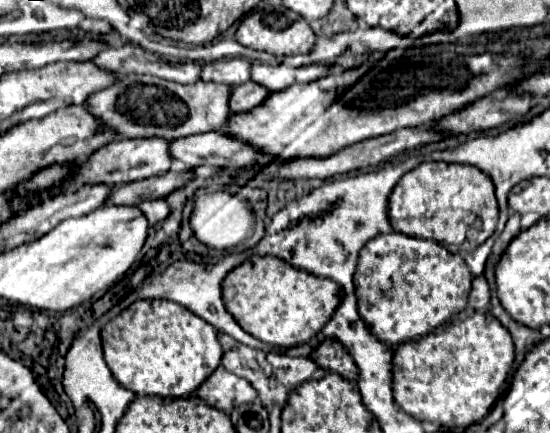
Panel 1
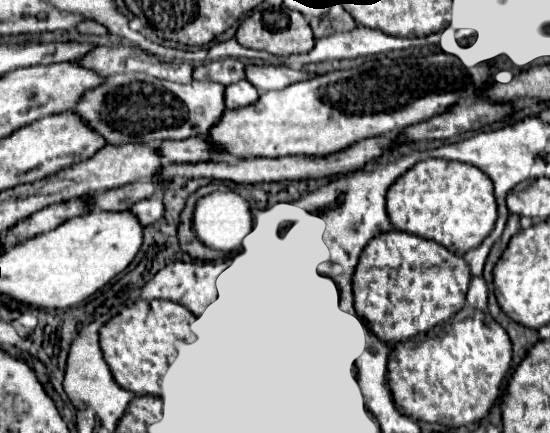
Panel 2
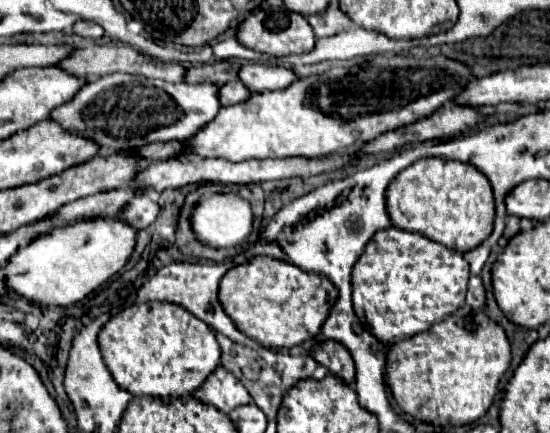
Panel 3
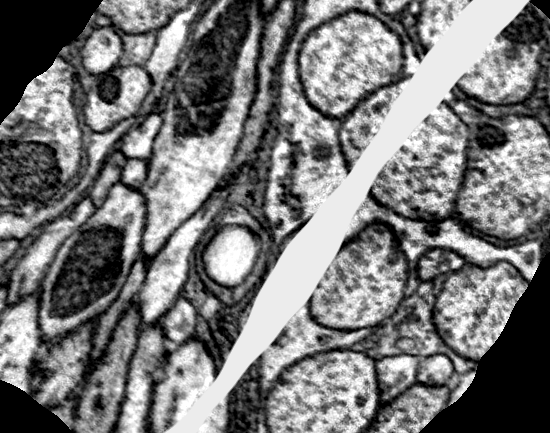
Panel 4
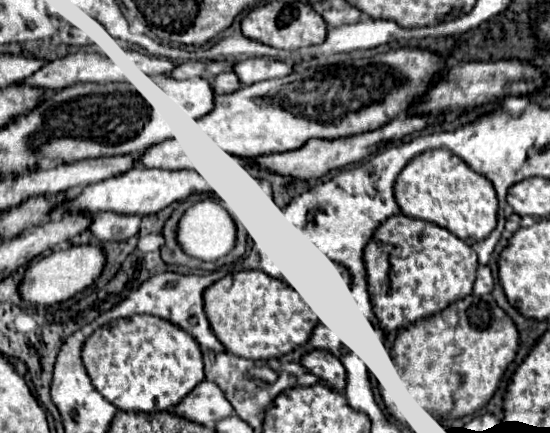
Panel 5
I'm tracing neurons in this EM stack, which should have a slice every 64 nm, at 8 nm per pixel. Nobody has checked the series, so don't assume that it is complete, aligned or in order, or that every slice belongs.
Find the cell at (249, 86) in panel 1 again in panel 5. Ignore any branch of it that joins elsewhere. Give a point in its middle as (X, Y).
(227, 83)

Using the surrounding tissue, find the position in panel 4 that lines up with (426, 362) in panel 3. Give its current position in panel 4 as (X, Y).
(494, 191)

